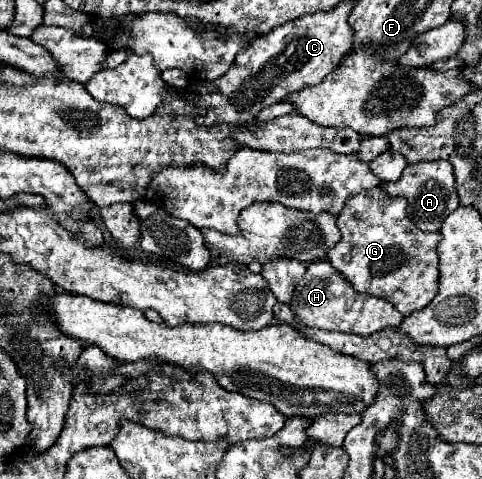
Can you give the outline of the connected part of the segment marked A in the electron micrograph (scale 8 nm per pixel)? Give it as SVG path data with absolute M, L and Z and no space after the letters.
M448 160L408 164L402 172L402 178L398 182L384 182L382 190L388 196L404 196L408 200L408 208L406 208L408 218L424 232L438 232L446 216L458 208L458 194L454 188L452 164L448 164Z

